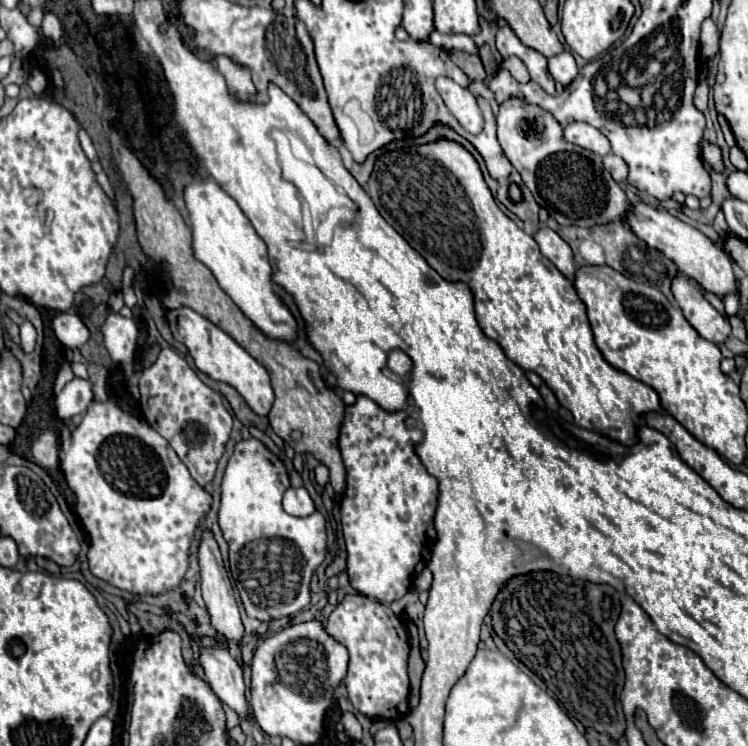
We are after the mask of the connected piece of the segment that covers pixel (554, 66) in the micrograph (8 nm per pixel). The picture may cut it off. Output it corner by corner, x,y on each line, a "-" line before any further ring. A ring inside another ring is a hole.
562,51
554,57
550,57
548,59
548,71
554,77
554,81
558,81
562,85
568,85
578,75
578,67
574,63
574,57
568,51

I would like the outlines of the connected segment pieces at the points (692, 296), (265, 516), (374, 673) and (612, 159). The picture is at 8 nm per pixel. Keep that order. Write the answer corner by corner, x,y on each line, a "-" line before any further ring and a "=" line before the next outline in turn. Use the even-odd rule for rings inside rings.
678,275
672,281
672,293
680,305
686,321
698,331
700,337
720,345
730,337
730,323
724,313
722,301
706,293
694,279
=
258,439
236,443
222,479
220,529
230,545
230,573
236,579
248,617
268,619
298,613
310,601
312,573
326,555
324,519
286,515
282,495
290,487
282,461
=
354,593
346,595
330,613
326,631
350,653
344,685
348,683
348,699
352,701
354,709
366,715
370,721
402,719
408,713
410,693
410,681
406,673
410,643
404,621
400,621
400,617
380,601
=
608,153
606,157
602,157
602,163
604,167
610,171
610,175
618,181
618,183
624,183
626,177
628,177
628,165
624,163
622,157
614,155
614,153

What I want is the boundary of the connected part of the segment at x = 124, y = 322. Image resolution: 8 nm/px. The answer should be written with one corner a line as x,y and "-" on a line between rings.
110,313
102,326
106,349
116,363
132,363
138,341
138,327
132,319

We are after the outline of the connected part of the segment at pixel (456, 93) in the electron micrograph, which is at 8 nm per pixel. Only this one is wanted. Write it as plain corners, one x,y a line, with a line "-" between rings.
438,79
436,89
450,113
458,119
458,123
468,133
478,135
482,131
482,113
476,103
476,97
468,89
456,85
452,79

